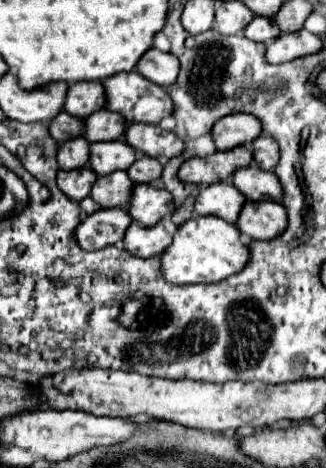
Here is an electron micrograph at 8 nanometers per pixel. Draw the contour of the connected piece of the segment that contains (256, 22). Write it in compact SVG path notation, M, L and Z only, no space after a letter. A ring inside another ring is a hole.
M256 16L248 24L248 28L244 30L244 36L254 40L254 42L264 42L266 44L266 42L272 42L272 40L276 40L280 36L280 28L276 28L274 18L260 18L260 16Z

